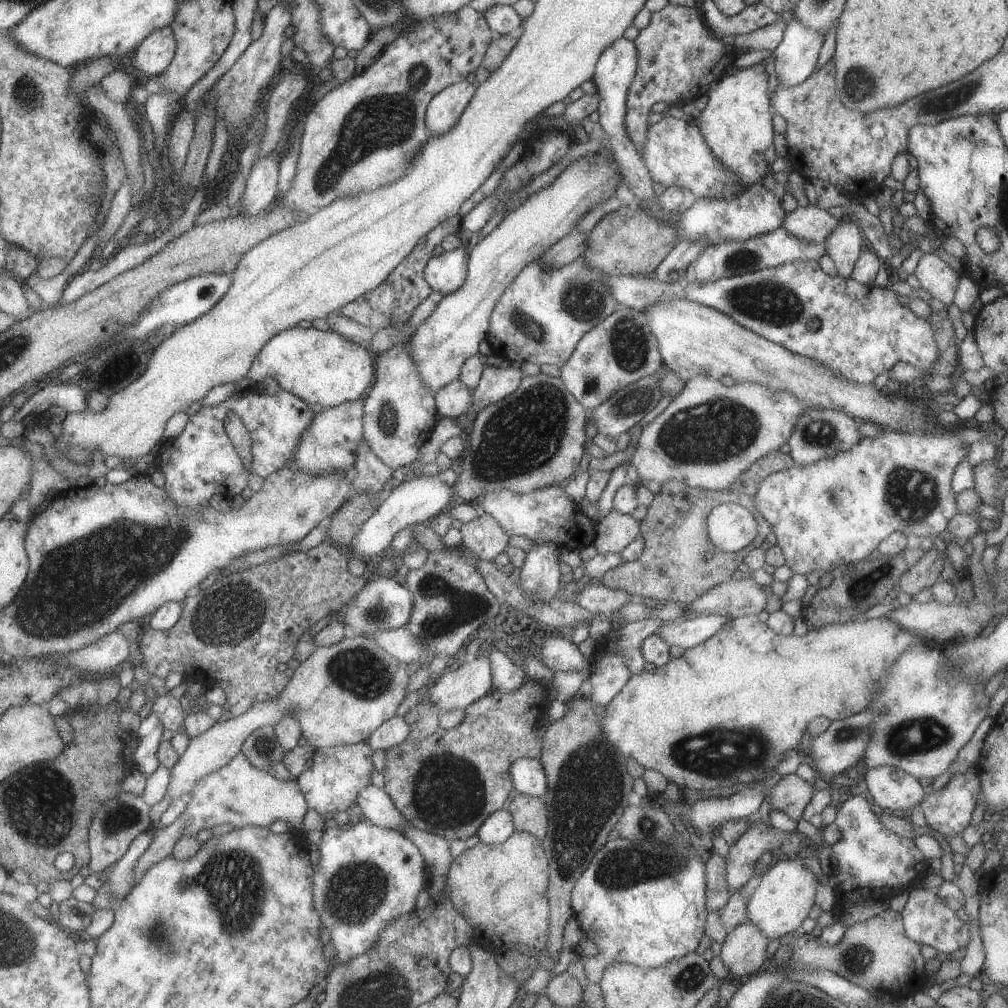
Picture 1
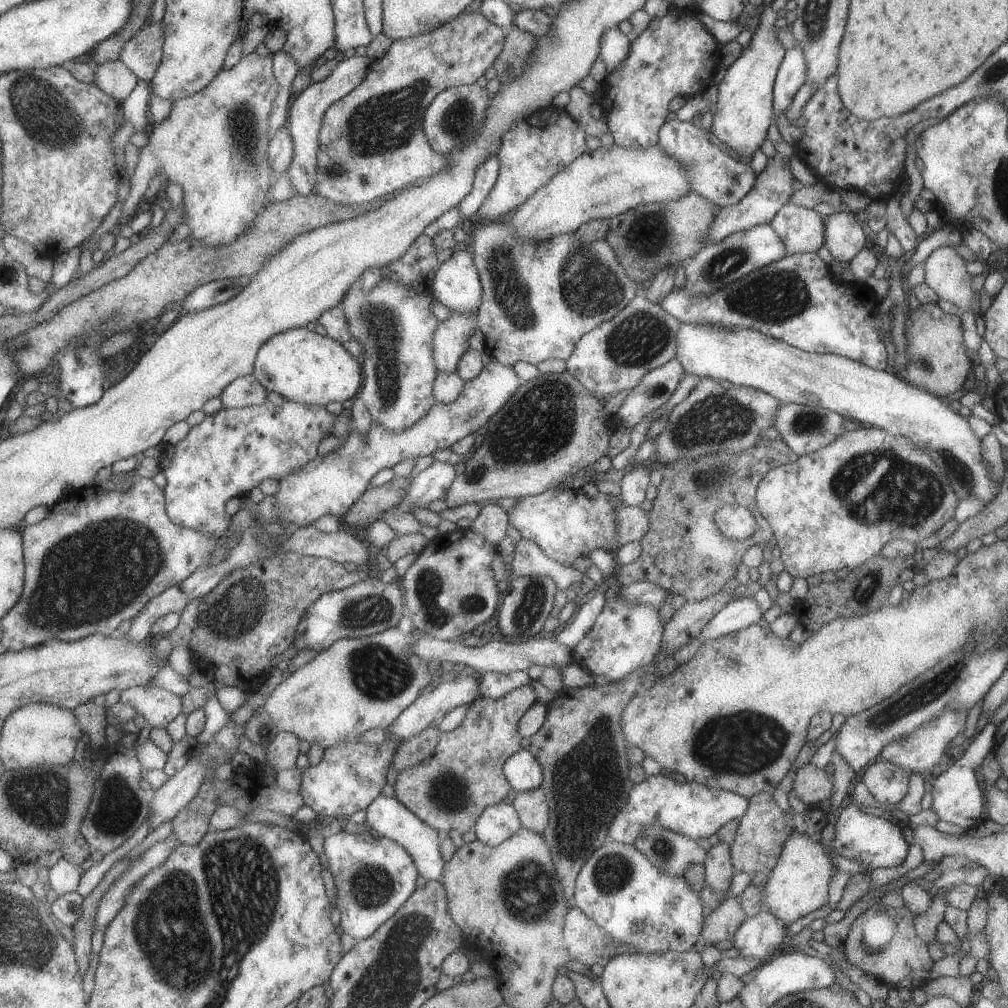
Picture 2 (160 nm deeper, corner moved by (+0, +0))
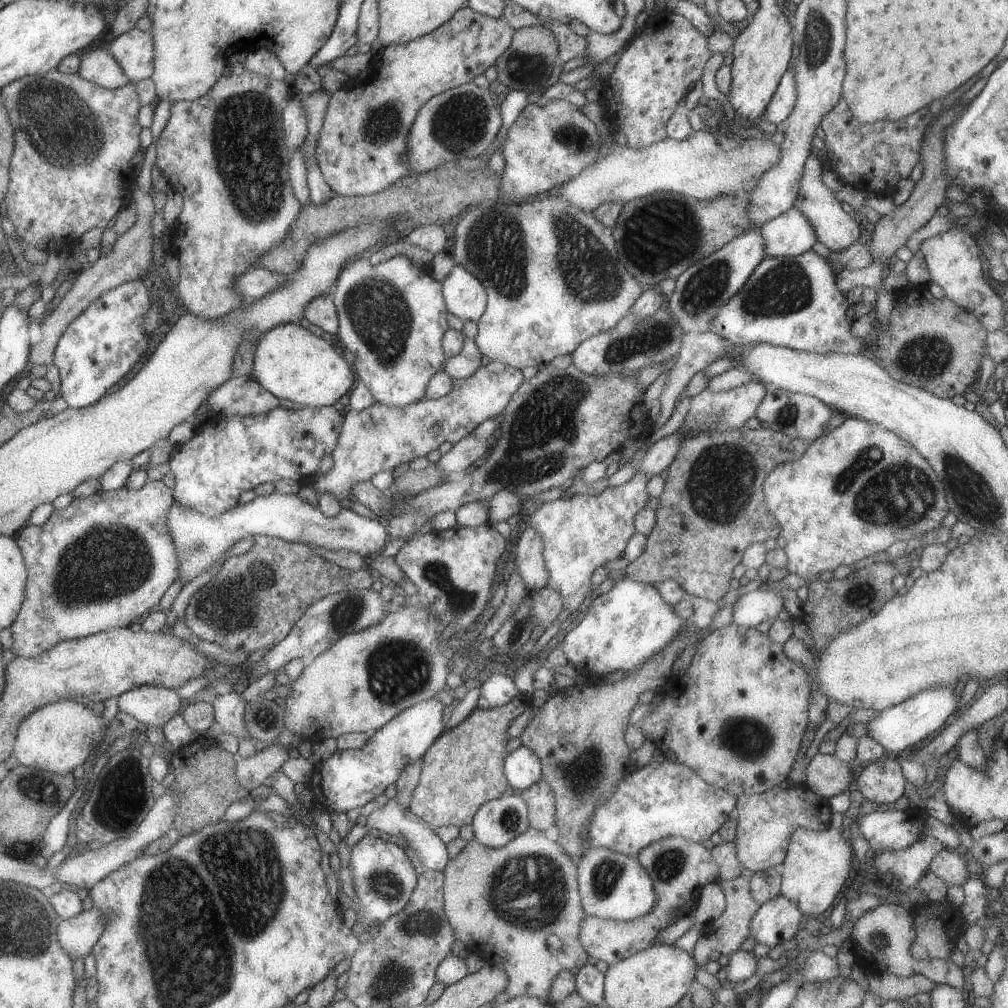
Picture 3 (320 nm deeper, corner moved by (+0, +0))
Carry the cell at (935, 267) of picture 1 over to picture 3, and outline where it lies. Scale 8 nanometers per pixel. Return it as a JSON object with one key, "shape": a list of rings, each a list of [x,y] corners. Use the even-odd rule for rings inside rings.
{"shape":[[[952,226],[946,232],[938,233],[920,242],[920,252],[926,262],[929,278],[952,303],[973,313],[974,317],[987,331],[1002,329],[1005,326],[1004,304],[1000,296],[983,278],[980,248],[975,244],[974,236],[969,235],[964,226]]]}

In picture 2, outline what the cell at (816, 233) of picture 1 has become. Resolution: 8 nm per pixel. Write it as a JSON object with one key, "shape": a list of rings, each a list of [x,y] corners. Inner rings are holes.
{"shape":[[[787,202],[777,211],[769,224],[783,243],[787,255],[815,252],[824,244],[822,216],[813,209],[806,209]]]}

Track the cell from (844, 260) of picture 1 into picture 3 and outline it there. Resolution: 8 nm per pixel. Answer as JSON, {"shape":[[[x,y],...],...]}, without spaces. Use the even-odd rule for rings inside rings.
{"shape":[[[810,155],[805,159],[801,176],[798,180],[798,189],[793,207],[795,207],[814,228],[816,240],[826,246],[831,252],[847,248],[857,242],[859,238],[859,227],[842,208],[837,197],[821,179],[823,166],[817,157]]]}

